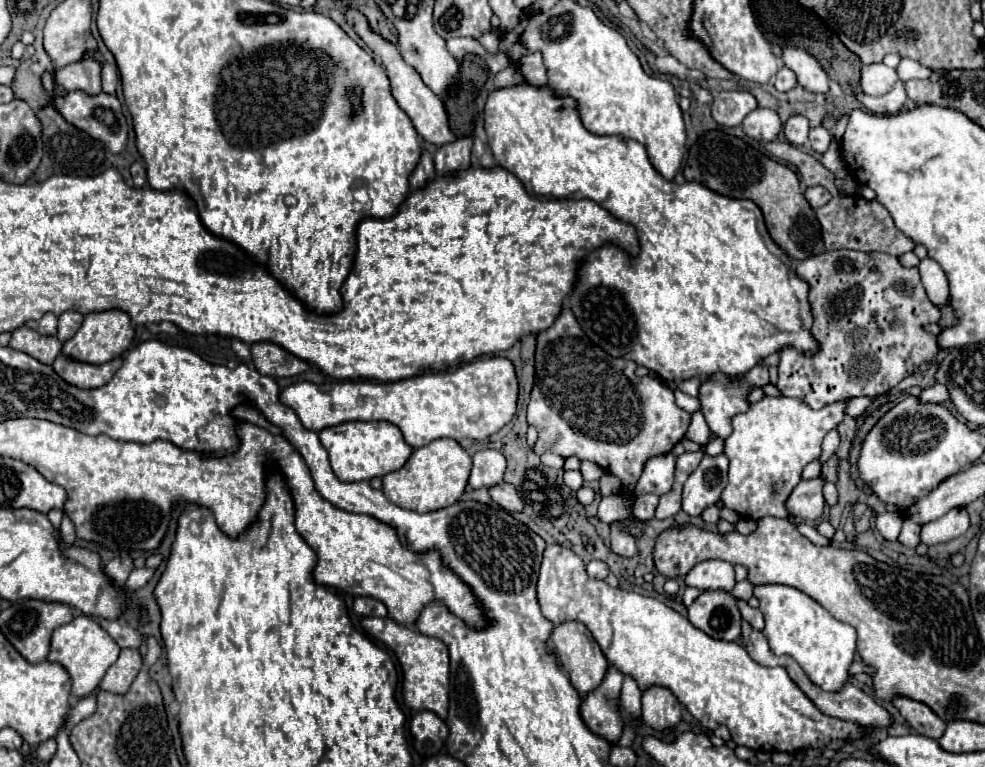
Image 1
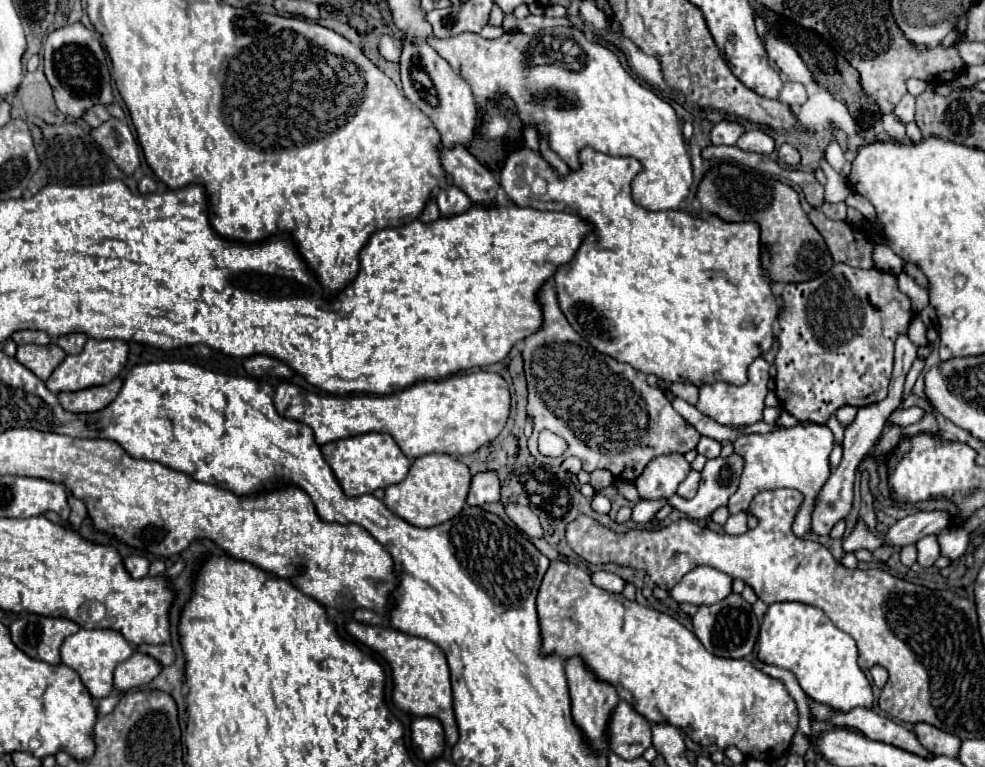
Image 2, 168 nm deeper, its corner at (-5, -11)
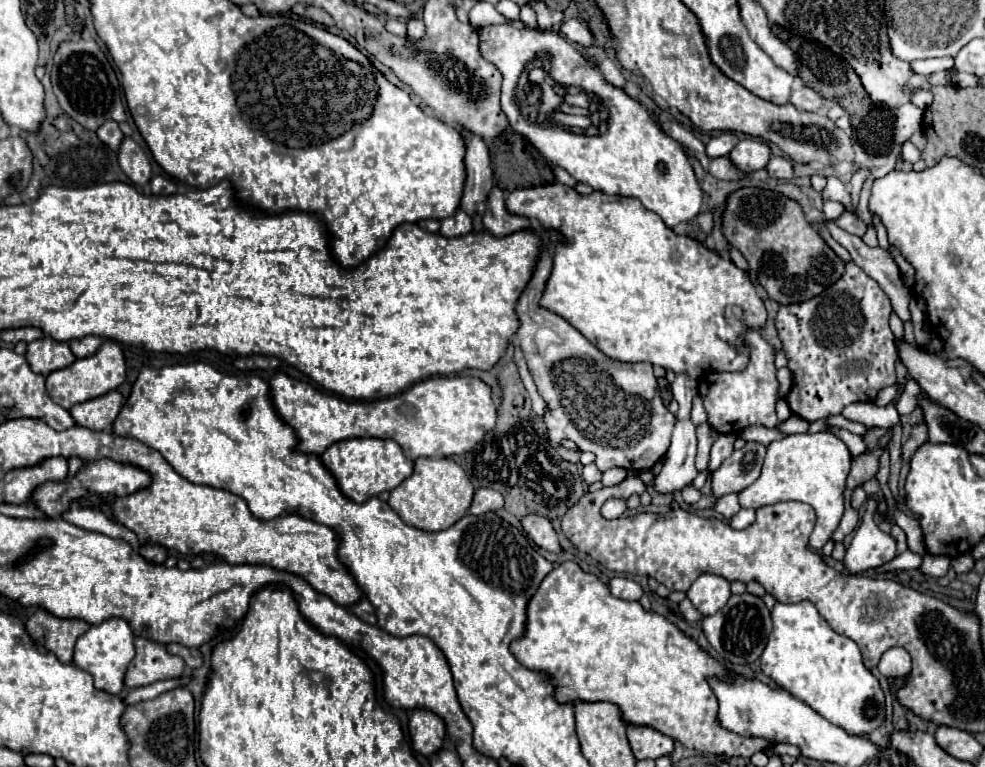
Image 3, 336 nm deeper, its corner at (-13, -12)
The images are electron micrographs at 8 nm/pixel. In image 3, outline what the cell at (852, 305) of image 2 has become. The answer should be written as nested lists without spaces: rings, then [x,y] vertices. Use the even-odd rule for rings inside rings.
[[[849,262],[845,274],[827,292],[805,300],[803,304],[785,304],[779,308],[775,326],[783,342],[783,352],[789,360],[787,368],[793,372],[793,386],[787,394],[787,404],[793,414],[813,422],[833,414],[841,414],[847,404],[853,402],[873,402],[881,388],[897,382],[895,374],[895,342],[889,328],[891,302],[883,288],[875,284],[855,262]]]

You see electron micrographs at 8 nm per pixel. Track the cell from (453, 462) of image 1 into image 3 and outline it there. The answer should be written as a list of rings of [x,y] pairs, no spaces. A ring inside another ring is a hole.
[[[417,458],[413,474],[391,490],[389,506],[409,524],[421,530],[439,532],[453,526],[471,506],[473,484],[463,468],[449,458]]]

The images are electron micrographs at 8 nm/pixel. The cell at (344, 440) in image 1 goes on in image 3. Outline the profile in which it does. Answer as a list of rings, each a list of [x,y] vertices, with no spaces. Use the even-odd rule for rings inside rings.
[[[351,438],[335,442],[321,456],[323,464],[335,476],[341,492],[353,502],[365,502],[379,492],[397,488],[403,480],[407,480],[413,472],[413,462],[405,458],[401,446],[395,440],[383,438]]]

